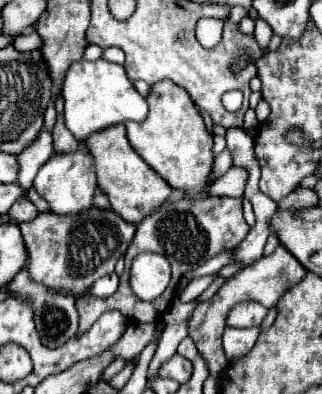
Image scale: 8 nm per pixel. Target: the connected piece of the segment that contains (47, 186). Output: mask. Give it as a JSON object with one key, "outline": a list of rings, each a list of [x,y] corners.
{"outline":[[[77,149],[77,151],[67,153],[67,155],[53,155],[39,169],[33,185],[39,191],[39,195],[47,199],[49,207],[59,215],[79,213],[87,207],[91,207],[93,205],[93,193],[95,193],[95,187],[97,187],[95,165],[93,165],[91,153],[87,149]]]}

